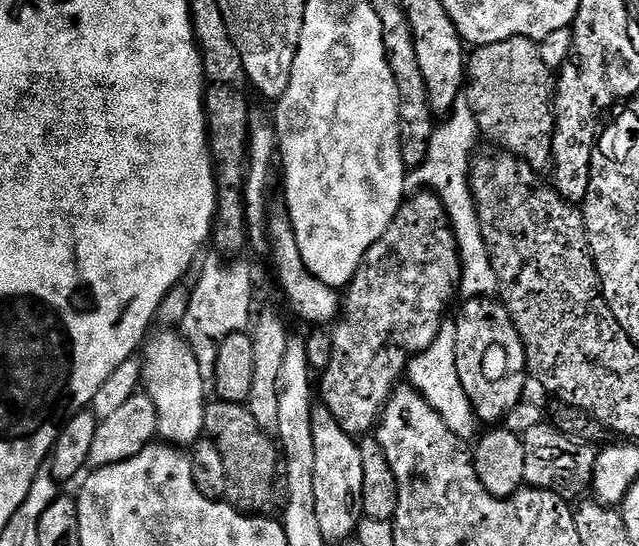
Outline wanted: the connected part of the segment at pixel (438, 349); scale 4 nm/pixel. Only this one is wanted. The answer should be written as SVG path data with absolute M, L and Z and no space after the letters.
M444 324L439 327L435 339L408 361L405 378L431 403L431 407L442 416L446 426L455 435L464 440L476 437L479 424L469 396L465 396L465 388L461 388L461 380L457 376L457 332L454 325Z

